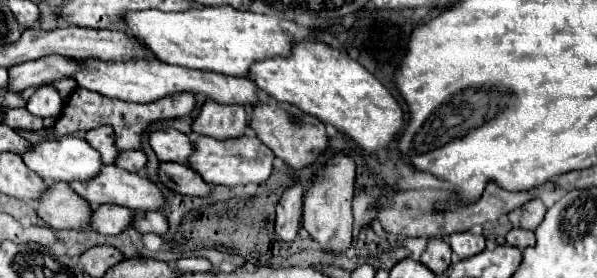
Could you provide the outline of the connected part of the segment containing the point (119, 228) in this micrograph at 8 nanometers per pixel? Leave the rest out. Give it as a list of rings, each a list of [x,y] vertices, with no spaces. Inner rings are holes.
[[[101,204],[91,218],[91,226],[101,234],[121,234],[125,228],[133,226],[135,212],[115,204]]]

